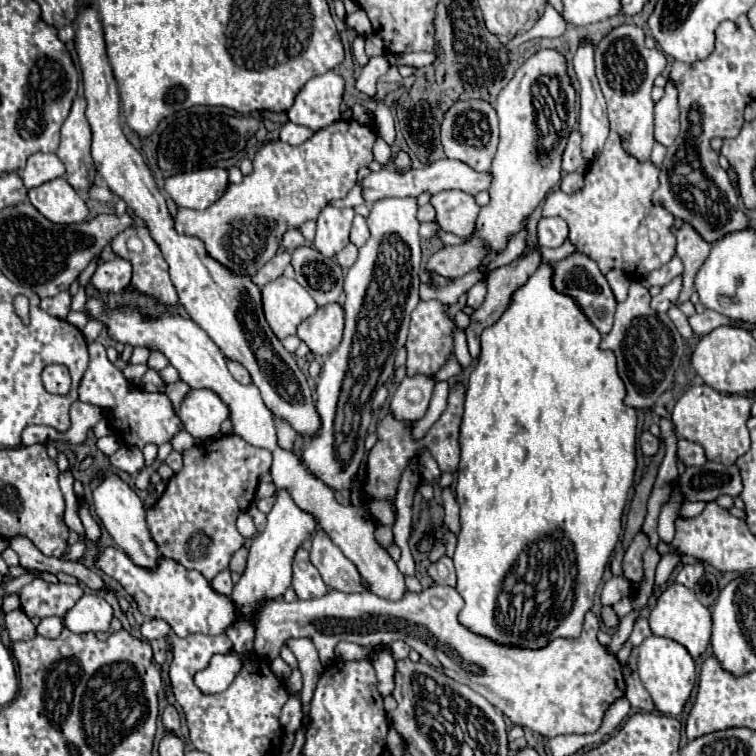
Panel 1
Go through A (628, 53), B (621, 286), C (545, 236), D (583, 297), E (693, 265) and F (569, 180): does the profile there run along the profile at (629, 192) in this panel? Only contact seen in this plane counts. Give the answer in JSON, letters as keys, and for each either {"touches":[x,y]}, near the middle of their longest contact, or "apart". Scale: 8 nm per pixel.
{"A":{"touches":[626,149]},"B":{"touches":[622,270]},"C":{"touches":[563,219]},"D":{"touches":[593,261]},"E":{"touches":[676,241]},"F":{"touches":[576,191]}}

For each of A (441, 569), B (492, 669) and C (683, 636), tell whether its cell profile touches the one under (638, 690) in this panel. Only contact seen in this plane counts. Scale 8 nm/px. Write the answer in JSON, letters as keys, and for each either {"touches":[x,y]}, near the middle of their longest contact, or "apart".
{"A":"apart","B":{"touches":[625,688]},"C":"apart"}

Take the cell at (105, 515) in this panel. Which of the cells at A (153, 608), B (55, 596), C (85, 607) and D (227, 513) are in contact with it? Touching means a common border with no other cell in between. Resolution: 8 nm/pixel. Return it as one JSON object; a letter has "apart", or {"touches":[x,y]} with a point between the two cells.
{"A":{"touches":[135,563]},"B":"apart","C":"apart","D":{"touches":[152,535]}}

